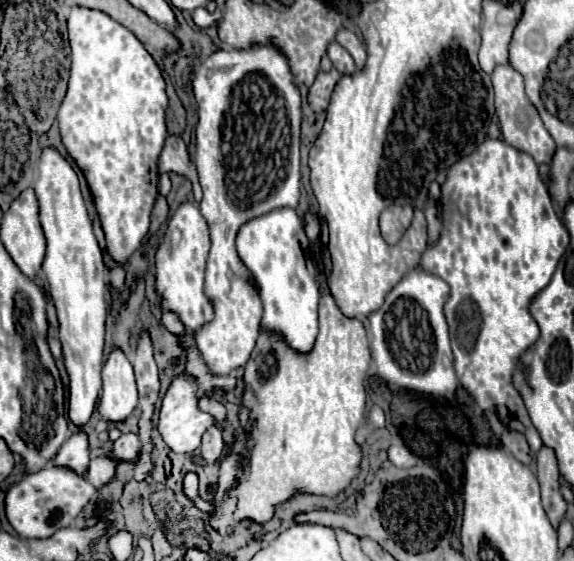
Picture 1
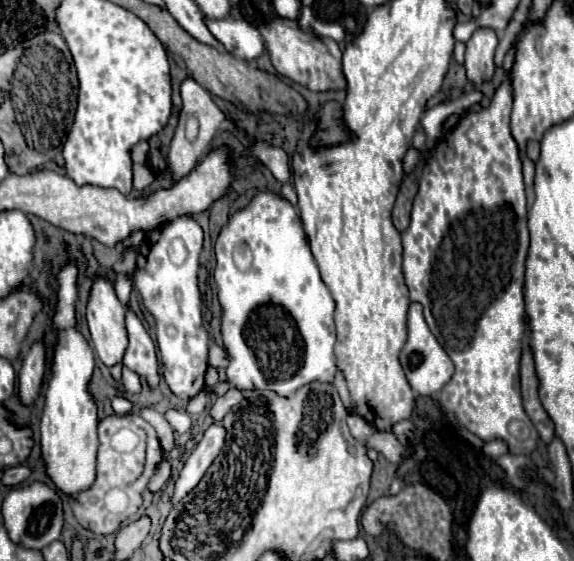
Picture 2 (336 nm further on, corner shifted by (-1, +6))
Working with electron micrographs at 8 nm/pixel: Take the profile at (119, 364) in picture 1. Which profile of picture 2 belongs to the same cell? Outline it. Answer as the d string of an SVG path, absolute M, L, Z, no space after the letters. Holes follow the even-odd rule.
M97 276L93 286L91 286L91 294L89 294L89 302L87 302L87 324L89 324L89 330L91 330L93 350L101 358L101 362L105 366L113 366L113 364L121 362L123 352L127 348L125 308L123 308L123 304L119 302L119 298L115 294L113 282L109 278L105 278L105 276Z

